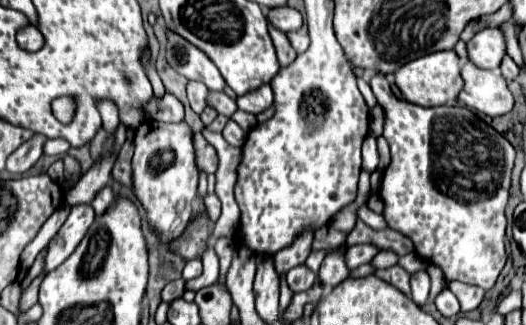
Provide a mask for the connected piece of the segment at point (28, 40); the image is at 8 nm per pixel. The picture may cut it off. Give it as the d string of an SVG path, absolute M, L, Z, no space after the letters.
M29 25L27 29L21 29L17 33L17 43L25 51L39 51L43 47L43 37L33 25Z

